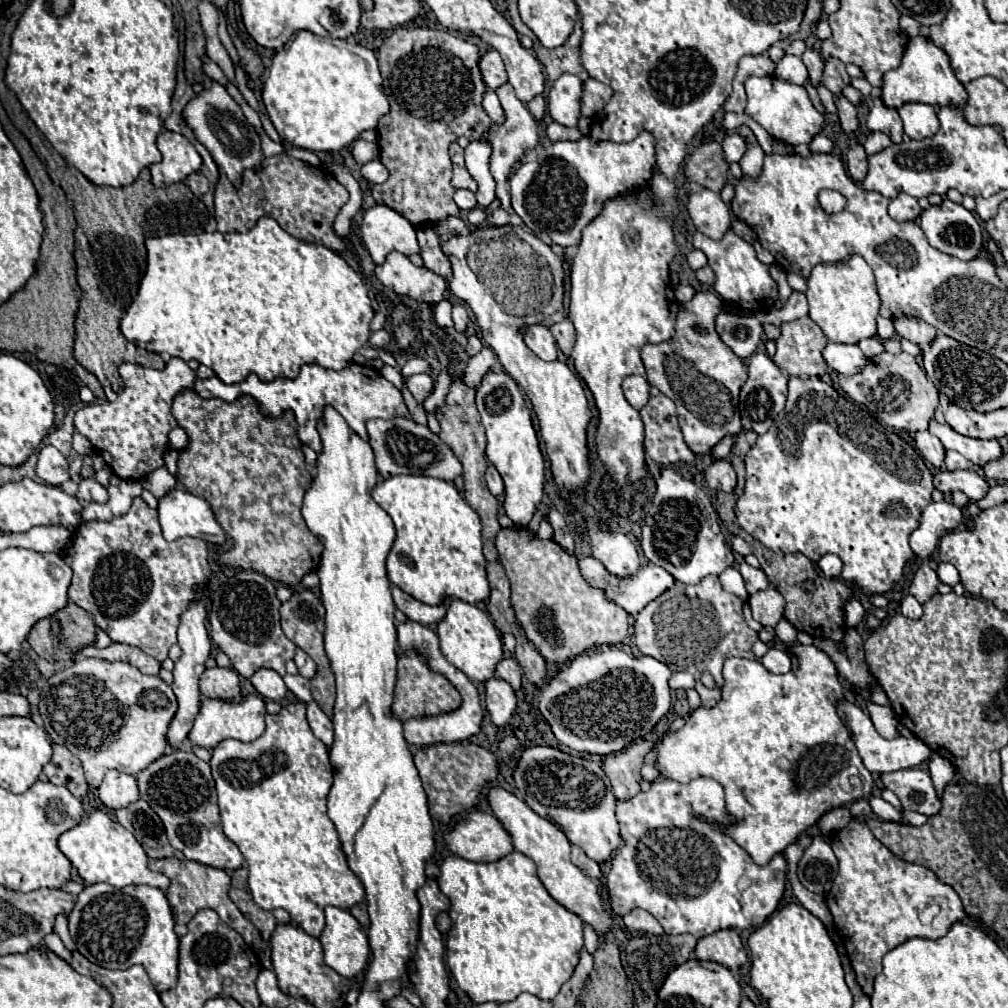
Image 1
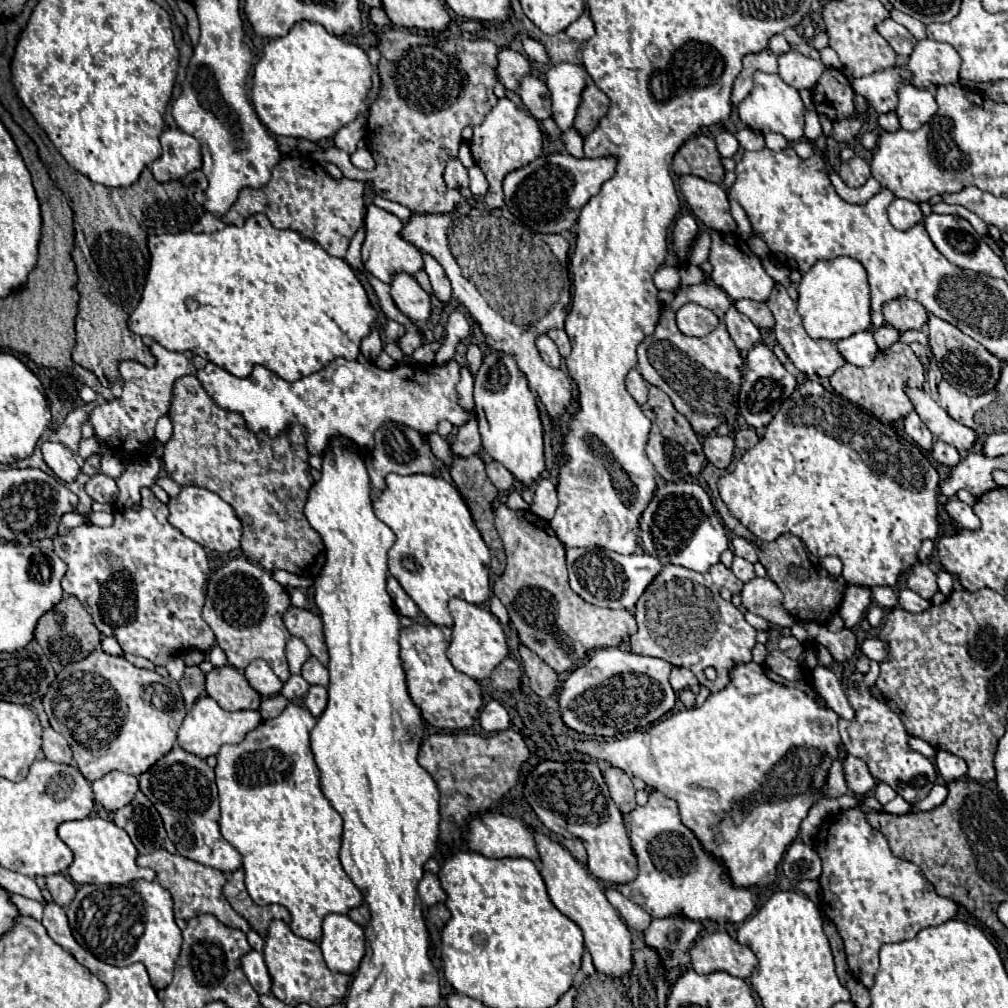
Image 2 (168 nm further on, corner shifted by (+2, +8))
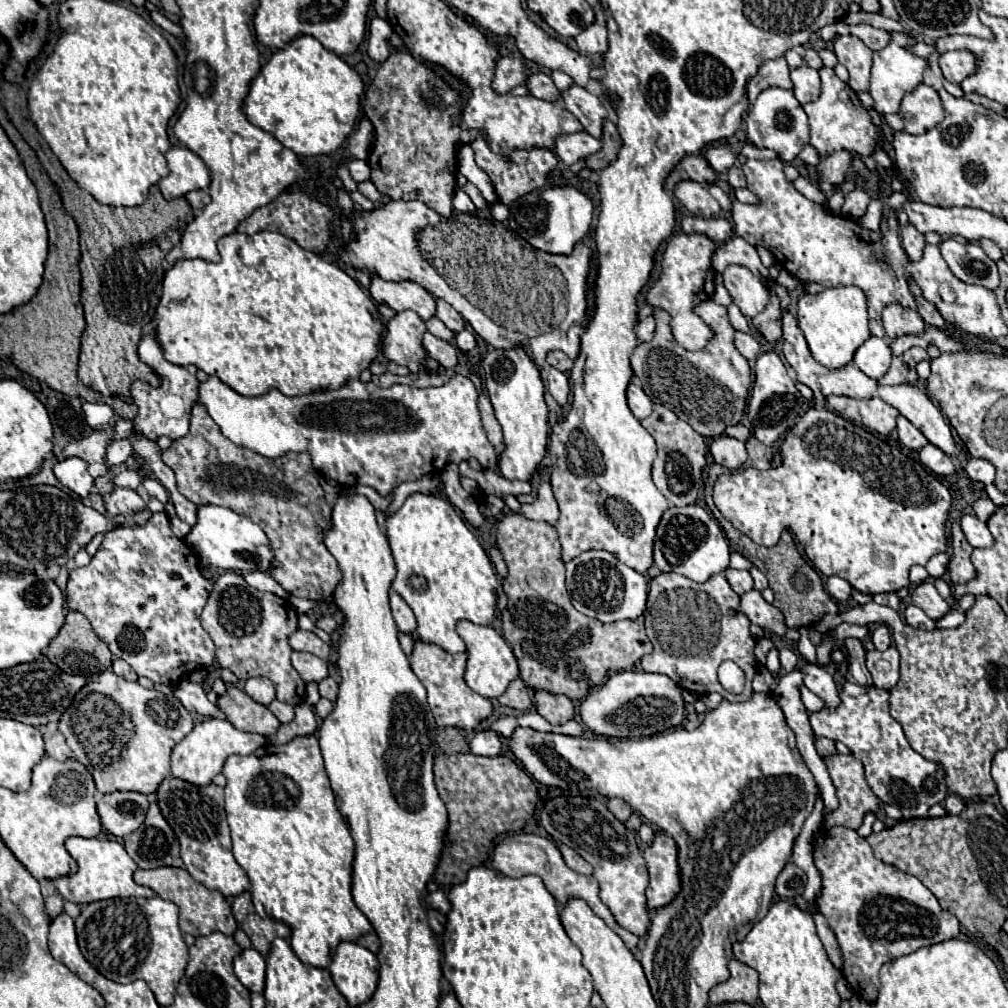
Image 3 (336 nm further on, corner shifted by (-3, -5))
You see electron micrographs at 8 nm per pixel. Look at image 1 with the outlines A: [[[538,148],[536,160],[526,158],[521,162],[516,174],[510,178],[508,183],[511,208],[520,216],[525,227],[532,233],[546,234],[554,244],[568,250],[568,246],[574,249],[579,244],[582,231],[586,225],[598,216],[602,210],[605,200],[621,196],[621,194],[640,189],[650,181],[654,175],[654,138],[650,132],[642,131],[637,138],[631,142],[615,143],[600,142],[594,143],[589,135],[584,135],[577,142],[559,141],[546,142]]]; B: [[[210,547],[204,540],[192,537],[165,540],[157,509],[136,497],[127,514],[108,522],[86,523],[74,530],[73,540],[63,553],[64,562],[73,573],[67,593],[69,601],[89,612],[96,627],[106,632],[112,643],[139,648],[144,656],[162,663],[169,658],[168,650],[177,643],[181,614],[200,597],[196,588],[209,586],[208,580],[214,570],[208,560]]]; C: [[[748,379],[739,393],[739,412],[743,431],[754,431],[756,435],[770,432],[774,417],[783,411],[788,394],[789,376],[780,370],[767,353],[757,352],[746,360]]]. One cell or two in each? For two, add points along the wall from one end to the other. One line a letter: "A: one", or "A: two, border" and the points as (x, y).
A: one
B: one
C: one

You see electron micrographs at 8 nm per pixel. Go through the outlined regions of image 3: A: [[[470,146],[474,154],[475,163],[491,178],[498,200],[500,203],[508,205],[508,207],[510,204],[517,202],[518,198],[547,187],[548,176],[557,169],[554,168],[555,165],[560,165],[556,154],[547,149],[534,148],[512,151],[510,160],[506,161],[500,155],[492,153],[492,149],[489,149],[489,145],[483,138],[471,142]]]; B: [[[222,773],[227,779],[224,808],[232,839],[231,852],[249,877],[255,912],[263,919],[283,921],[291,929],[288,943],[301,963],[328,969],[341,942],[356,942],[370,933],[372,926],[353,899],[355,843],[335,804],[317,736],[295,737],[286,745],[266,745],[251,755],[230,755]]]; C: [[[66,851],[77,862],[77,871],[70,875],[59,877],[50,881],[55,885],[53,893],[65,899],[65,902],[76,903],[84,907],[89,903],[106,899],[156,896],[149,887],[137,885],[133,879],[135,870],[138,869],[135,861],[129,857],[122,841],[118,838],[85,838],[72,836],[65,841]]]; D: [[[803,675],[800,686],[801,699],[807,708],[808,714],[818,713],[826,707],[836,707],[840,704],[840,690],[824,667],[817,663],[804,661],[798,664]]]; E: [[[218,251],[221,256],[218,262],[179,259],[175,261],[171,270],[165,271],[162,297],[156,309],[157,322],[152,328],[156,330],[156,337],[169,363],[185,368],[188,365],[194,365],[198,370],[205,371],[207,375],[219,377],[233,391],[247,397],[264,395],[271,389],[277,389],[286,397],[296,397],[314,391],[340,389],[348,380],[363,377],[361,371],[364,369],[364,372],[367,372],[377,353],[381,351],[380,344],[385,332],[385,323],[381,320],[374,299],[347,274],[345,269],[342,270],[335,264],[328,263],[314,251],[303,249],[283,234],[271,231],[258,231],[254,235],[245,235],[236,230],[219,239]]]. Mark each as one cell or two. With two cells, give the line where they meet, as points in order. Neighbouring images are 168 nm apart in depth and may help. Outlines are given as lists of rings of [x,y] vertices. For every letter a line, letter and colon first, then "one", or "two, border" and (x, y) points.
A: one
B: one
C: one
D: two, border (802, 684), (814, 692), (826, 706)
E: one

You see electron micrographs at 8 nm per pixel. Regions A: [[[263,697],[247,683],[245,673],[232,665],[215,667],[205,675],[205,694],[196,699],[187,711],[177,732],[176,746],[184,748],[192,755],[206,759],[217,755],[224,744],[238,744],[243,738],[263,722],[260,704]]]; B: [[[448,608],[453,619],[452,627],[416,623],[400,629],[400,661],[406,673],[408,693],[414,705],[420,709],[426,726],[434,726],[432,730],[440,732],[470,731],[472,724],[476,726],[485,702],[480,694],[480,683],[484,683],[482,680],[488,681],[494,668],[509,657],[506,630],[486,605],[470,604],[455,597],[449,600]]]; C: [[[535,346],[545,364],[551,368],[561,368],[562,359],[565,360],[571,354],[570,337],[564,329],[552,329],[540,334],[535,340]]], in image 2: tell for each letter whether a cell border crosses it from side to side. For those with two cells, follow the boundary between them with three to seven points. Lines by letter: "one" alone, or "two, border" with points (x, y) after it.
A: two, border (205, 694), (212, 697), (225, 709), (258, 710)
B: two, border (451, 627), (449, 643), (445, 651), (446, 656), (458, 670), (480, 682)
C: two, border (547, 333), (556, 346), (562, 358)

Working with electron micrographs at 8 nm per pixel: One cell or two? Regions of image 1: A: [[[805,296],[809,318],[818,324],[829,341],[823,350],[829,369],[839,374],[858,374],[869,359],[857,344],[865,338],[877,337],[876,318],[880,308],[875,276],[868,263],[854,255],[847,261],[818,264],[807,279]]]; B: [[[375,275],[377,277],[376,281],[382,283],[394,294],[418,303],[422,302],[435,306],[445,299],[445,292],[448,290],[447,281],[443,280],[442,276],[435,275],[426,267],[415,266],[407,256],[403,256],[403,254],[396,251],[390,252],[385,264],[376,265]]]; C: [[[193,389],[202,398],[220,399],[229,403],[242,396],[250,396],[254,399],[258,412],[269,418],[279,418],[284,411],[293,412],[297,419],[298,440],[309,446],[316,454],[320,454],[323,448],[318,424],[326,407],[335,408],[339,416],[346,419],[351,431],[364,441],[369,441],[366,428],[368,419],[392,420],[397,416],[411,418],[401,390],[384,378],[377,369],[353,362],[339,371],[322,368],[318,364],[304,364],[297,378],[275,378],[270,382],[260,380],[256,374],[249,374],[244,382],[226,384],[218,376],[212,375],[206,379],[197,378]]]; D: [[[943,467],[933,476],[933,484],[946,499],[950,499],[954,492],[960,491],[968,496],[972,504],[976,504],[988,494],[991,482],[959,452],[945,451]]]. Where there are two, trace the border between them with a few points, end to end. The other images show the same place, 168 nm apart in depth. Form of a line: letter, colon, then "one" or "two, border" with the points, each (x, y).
A: two, border (829, 341), (843, 343), (856, 344)
B: one
C: one
D: two, border (973, 467), (954, 470), (943, 468)

